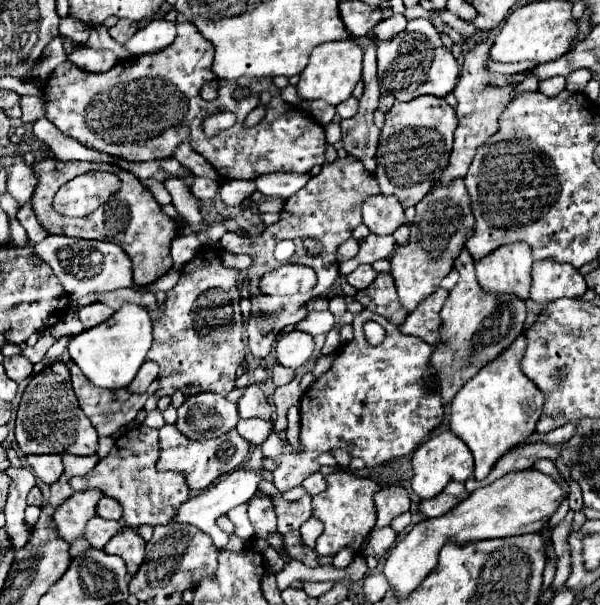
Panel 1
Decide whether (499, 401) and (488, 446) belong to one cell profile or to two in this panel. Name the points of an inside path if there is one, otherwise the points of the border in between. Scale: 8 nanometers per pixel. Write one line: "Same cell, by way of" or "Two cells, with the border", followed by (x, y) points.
Same cell, by way of (494, 423)

